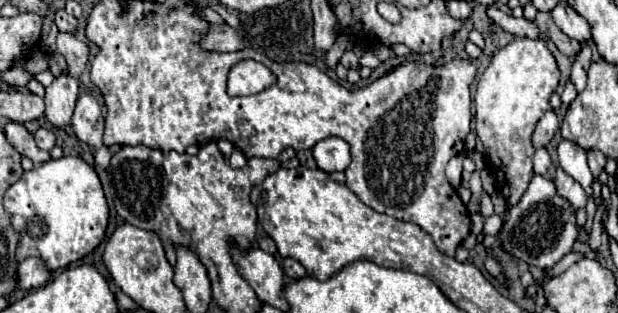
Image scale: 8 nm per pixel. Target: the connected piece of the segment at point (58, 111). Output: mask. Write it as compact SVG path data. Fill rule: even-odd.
M64 74L58 76L48 88L46 88L46 118L56 128L64 128L72 120L74 104L78 98L78 80Z

